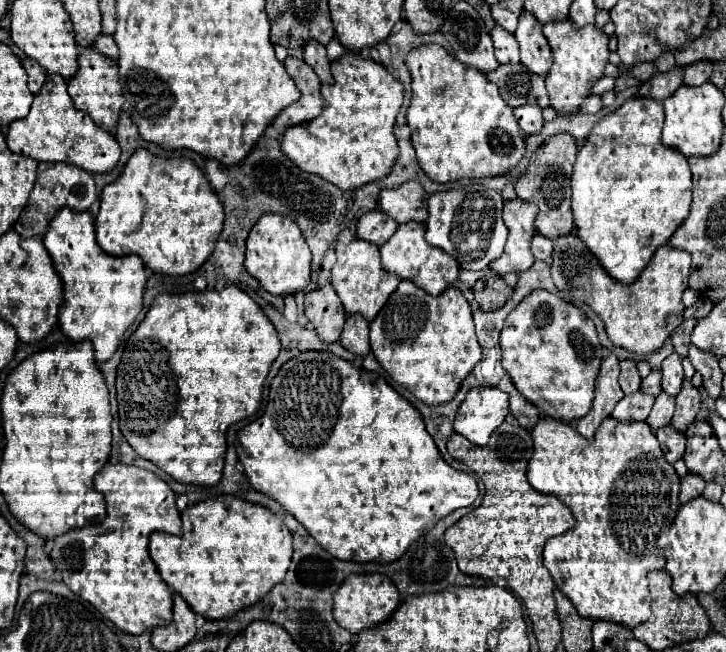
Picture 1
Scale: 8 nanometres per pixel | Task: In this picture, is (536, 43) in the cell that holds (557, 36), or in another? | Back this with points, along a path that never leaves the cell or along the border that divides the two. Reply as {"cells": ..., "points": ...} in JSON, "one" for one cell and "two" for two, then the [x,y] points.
{"cells":"two","points":[[543,26],[544,35],[546,36],[548,43],[550,44],[552,55],[554,58],[554,64],[552,65],[550,72],[545,77]]}

